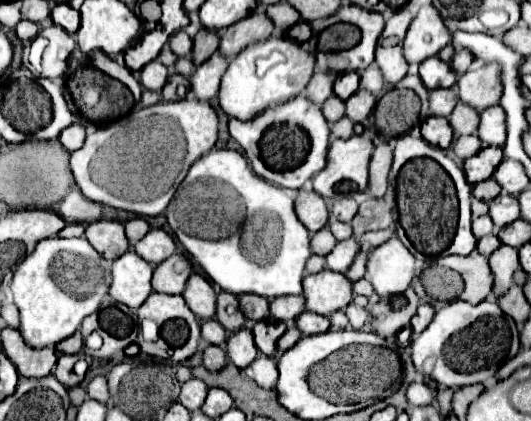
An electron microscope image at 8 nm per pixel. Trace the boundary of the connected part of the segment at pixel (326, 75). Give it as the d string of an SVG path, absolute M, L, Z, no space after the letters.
M314 72L310 84L306 86L306 96L310 96L310 100L314 100L314 104L322 106L324 100L332 94L332 86L334 86L334 72Z

